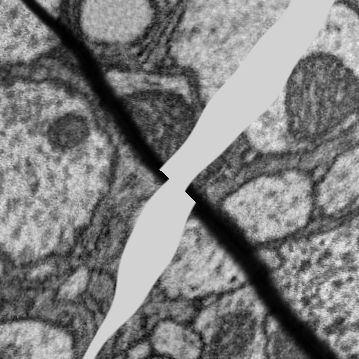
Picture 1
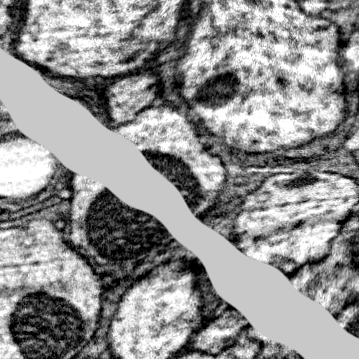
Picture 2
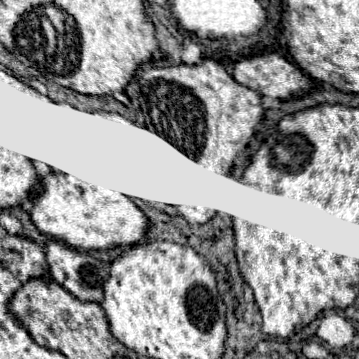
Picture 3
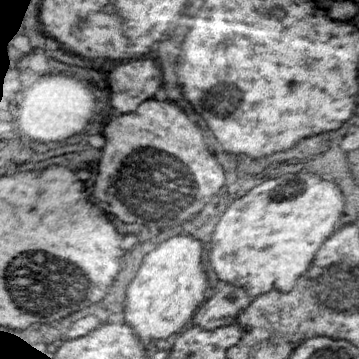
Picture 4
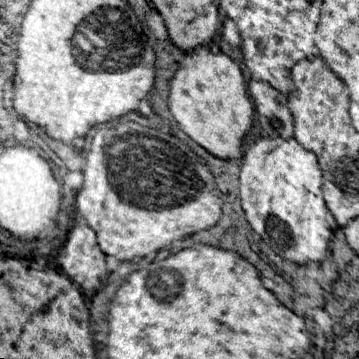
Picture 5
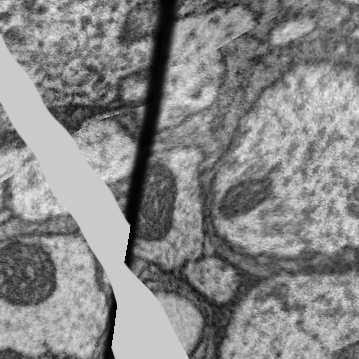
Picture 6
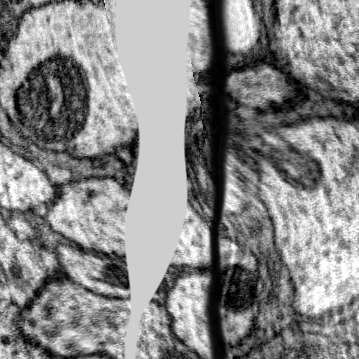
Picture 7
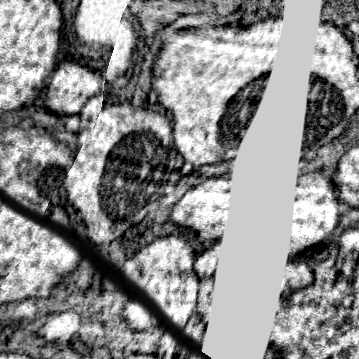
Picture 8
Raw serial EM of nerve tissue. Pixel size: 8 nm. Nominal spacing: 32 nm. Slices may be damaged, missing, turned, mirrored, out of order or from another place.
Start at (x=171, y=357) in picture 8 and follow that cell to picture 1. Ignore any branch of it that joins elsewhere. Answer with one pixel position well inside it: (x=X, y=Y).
(x=232, y=330)

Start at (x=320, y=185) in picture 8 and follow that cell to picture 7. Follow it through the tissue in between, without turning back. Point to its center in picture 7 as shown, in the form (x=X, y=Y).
(x=94, y=214)

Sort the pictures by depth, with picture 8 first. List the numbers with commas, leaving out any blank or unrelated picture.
8, 1, 6, 2, 4, 5, 3, 7

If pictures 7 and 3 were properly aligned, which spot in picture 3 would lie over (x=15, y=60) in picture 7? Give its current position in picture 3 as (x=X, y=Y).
(x=8, y=1)

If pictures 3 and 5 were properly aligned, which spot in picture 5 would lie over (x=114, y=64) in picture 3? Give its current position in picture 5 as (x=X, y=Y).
(x=104, y=103)

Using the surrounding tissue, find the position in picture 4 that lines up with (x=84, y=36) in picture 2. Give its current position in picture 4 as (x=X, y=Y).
(x=101, y=11)

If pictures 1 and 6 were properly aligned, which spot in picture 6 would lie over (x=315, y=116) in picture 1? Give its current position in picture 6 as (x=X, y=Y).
(x=23, y=258)

